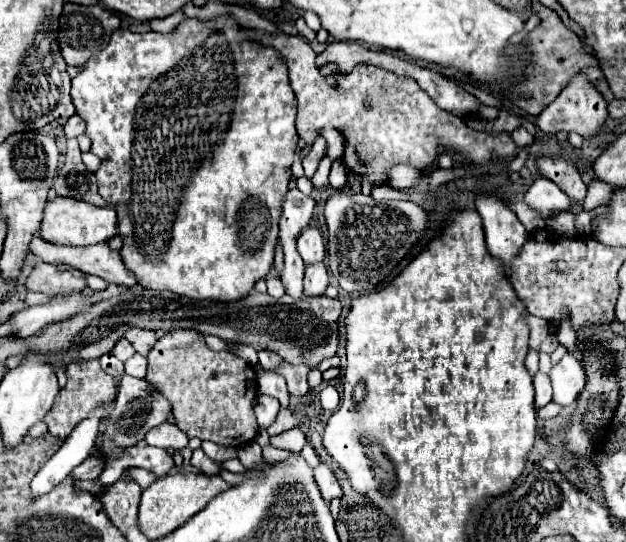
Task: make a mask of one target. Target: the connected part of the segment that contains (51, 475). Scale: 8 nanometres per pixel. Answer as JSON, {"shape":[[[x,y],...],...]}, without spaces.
{"shape":[[[95,410],[93,414],[89,414],[89,418],[77,424],[71,436],[61,444],[61,448],[35,474],[29,486],[33,498],[53,490],[57,484],[61,484],[69,476],[69,472],[75,466],[79,466],[85,458],[91,456],[91,448],[99,432],[99,418],[101,418],[101,410]]]}

